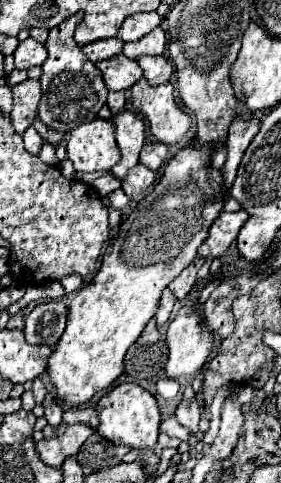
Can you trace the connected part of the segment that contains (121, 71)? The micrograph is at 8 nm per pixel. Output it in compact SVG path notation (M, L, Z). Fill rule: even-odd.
M122 53L108 61L100 61L96 67L102 71L104 83L110 91L130 89L142 77L142 69L138 67L138 63Z

